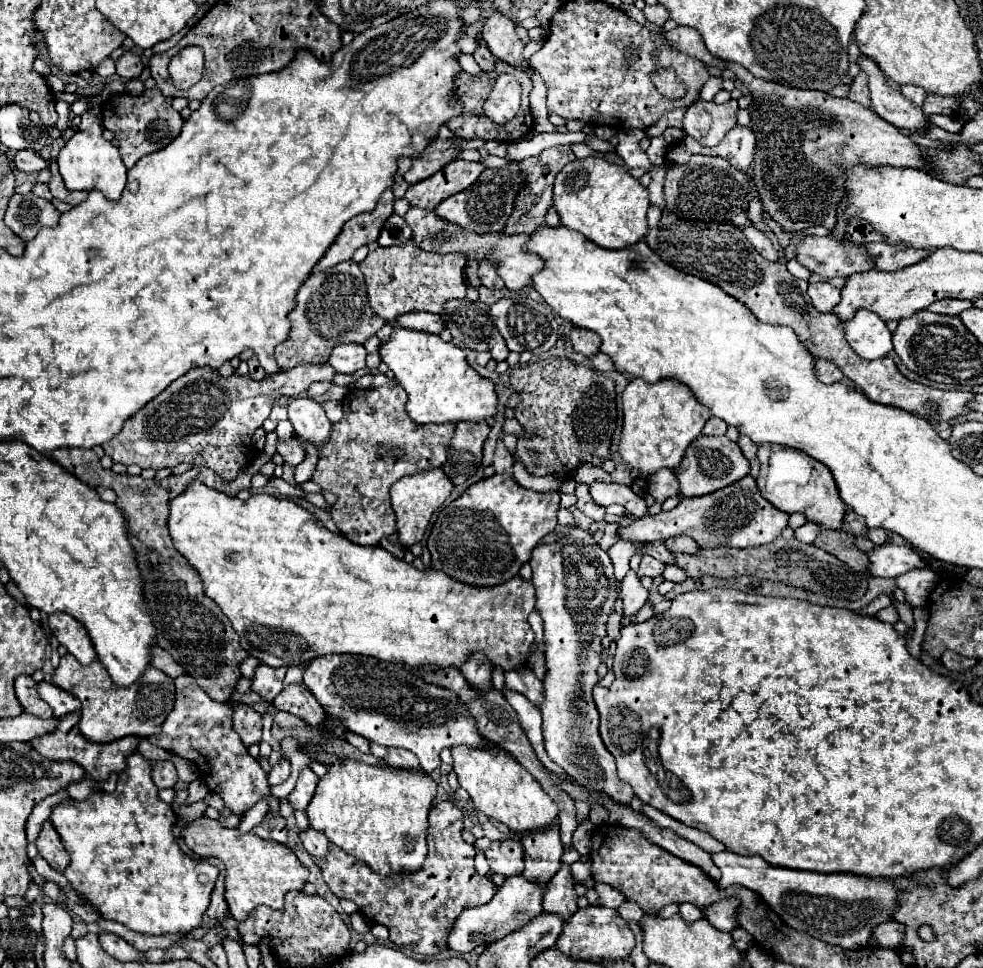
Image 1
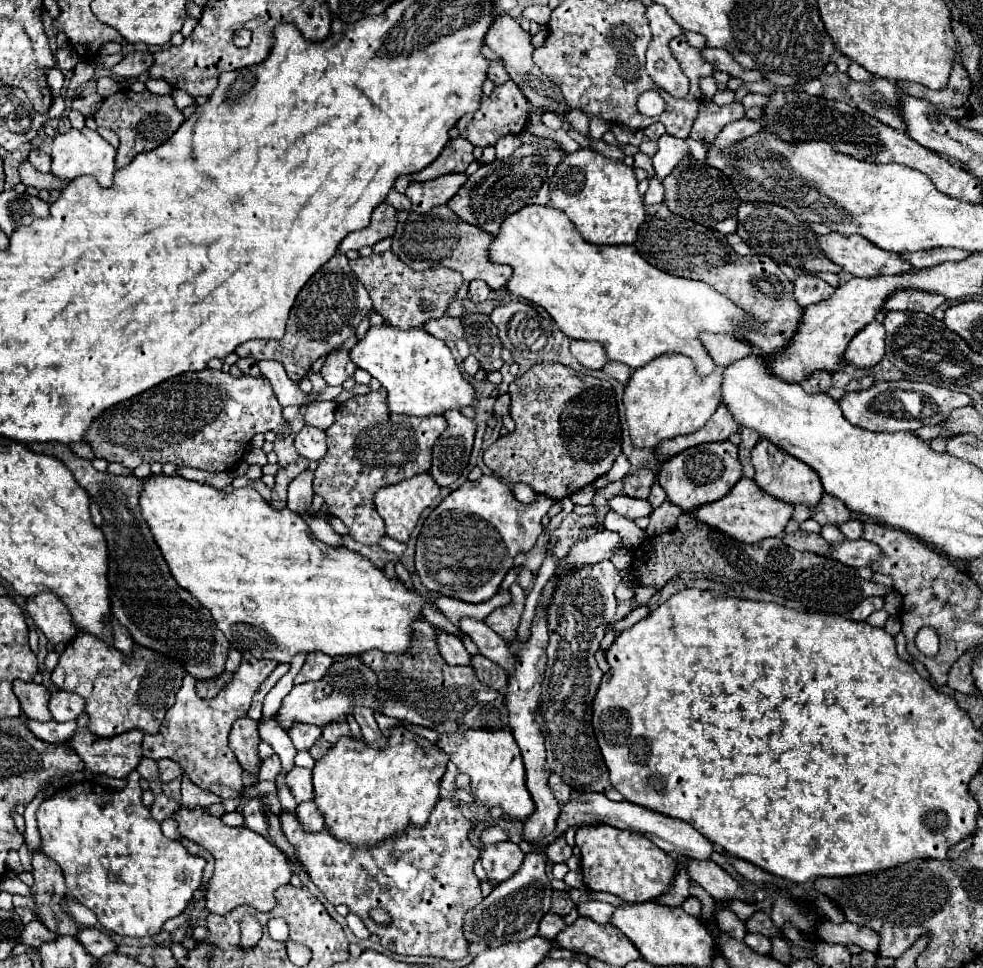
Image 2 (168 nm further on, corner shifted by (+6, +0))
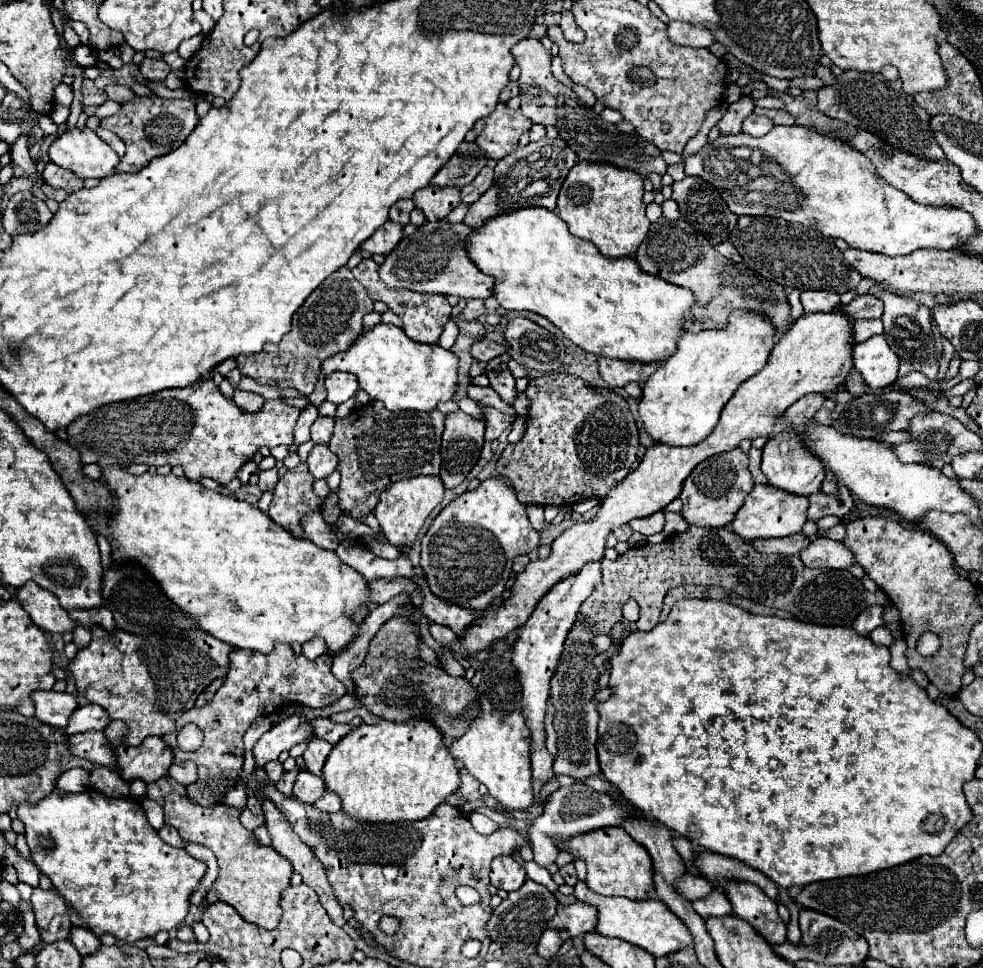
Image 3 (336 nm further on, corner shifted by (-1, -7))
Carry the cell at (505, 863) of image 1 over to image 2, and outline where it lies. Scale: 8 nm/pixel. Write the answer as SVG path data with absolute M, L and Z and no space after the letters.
M493 843L485 845L481 863L491 881L507 881L523 863L523 853L515 843Z

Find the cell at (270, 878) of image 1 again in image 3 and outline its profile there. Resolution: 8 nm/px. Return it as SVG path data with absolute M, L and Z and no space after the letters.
M176 792L168 794L164 800L164 822L174 826L186 842L198 842L202 846L208 846L218 858L220 876L206 896L208 902L226 902L234 906L248 922L272 930L278 926L282 916L282 908L278 904L280 894L284 888L290 886L290 876L294 870L290 860L280 856L272 846L258 844L250 830L246 830L238 822L238 816L240 810L230 808L222 802L204 808Z

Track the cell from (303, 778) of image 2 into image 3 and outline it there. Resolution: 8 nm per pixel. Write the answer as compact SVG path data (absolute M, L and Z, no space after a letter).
M300 770L298 778L294 782L294 796L306 804L314 804L322 794L324 794L326 786L324 780L320 776L314 776L308 770Z

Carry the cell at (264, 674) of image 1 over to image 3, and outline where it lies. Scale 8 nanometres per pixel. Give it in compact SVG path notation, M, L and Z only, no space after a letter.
M278 644L270 654L250 652L250 650L234 650L230 654L230 672L216 692L216 696L202 708L192 708L184 712L176 720L176 728L180 730L184 724L192 722L204 732L204 744L196 752L182 752L176 744L176 734L166 734L162 740L172 748L174 762L192 760L198 766L198 780L186 788L188 798L200 806L214 806L222 796L214 794L208 788L210 778L236 780L242 774L244 766L244 744L242 736L250 728L250 724L262 716L276 712L282 704L304 704L310 708L324 708L336 702L346 690L344 684L334 680L330 672L330 654L322 654L314 662L304 656L296 656L290 646Z

